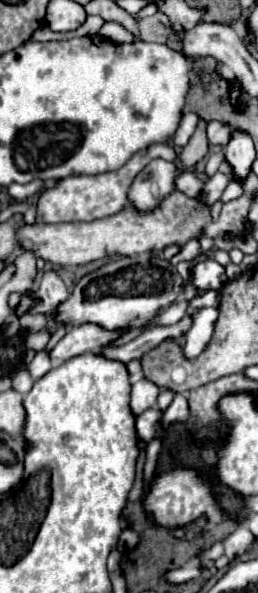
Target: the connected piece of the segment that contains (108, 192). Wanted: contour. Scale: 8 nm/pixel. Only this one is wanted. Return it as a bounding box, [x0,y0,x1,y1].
[38,143,176,223]

